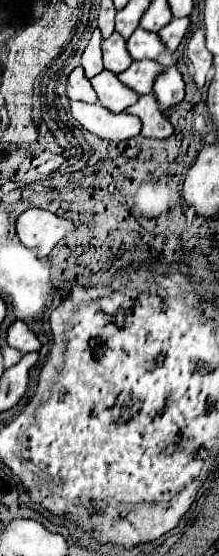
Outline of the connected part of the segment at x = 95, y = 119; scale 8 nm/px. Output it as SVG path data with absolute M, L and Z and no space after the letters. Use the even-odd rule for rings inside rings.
M70 101L70 109L72 109L72 117L90 133L102 137L102 139L108 139L108 141L126 141L126 139L132 139L136 135L140 135L140 119L130 115L130 113L108 113L100 103L80 103L80 101Z

